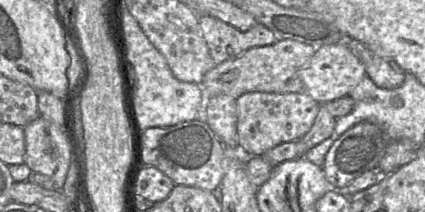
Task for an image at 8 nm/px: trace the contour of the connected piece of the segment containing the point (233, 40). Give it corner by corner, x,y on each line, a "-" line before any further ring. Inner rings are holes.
199,16
199,24
215,65
236,58
251,48
271,45
278,40
261,23
240,31
218,18

